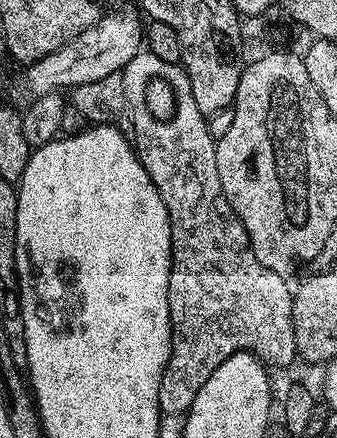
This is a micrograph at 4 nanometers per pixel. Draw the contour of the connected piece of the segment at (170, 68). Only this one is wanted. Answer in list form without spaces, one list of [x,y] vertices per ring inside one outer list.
[[[141,52],[137,56],[133,56],[133,60],[129,60],[129,64],[123,66],[121,73],[125,84],[125,104],[127,105],[125,114],[128,119],[131,117],[132,131],[130,130],[130,133],[133,135],[135,153],[138,154],[139,163],[143,165],[145,172],[149,172],[149,180],[153,180],[153,184],[169,212],[169,220],[171,221],[171,275],[169,276],[171,355],[169,356],[169,364],[165,368],[165,376],[161,380],[161,388],[159,389],[159,413],[160,415],[186,415],[188,408],[191,407],[193,400],[197,396],[197,392],[201,392],[201,387],[205,385],[205,380],[209,380],[209,376],[213,376],[213,372],[216,372],[217,368],[220,368],[221,364],[235,353],[247,351],[255,355],[267,368],[290,367],[294,363],[293,360],[296,361],[293,316],[291,315],[293,290],[290,285],[287,287],[288,279],[284,275],[277,272],[269,272],[269,268],[265,268],[261,264],[261,260],[257,260],[257,256],[253,256],[253,248],[249,244],[249,236],[245,232],[241,220],[233,212],[233,208],[221,188],[221,176],[217,176],[217,160],[215,159],[216,139],[213,137],[213,134],[211,138],[210,132],[205,127],[199,126],[201,115],[197,104],[193,100],[191,78],[187,75],[186,70],[183,69],[179,62],[166,62],[149,52]]]

